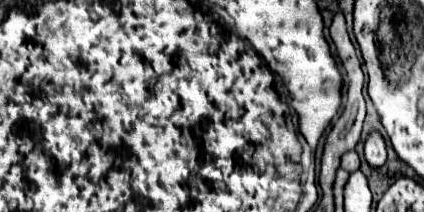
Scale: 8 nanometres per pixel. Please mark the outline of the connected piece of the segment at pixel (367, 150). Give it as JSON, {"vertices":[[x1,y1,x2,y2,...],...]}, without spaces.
{"vertices":[[370,133,364,143,364,157,370,167,378,169,386,163,386,143,380,133]]}

